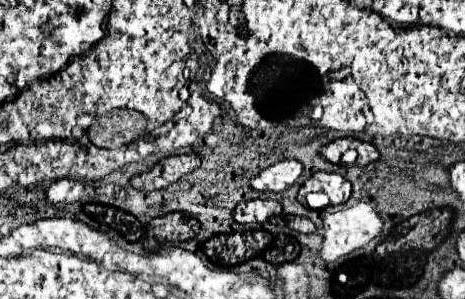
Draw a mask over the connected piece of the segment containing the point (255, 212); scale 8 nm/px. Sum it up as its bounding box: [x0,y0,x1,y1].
[233,199,281,223]

